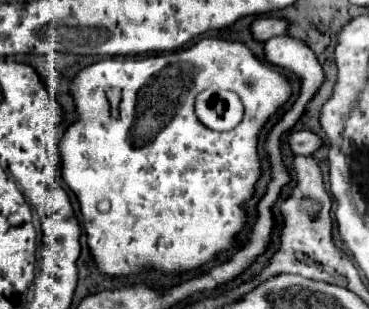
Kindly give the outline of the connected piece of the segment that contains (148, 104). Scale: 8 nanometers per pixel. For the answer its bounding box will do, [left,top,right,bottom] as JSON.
[59,37,293,279]

